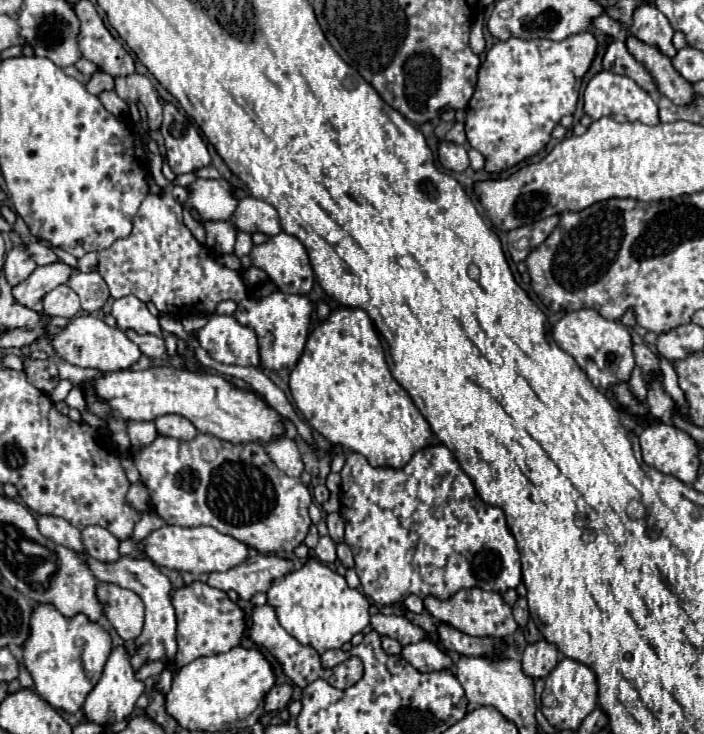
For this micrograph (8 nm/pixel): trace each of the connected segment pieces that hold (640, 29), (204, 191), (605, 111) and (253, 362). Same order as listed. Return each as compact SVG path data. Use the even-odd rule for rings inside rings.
M640 4L634 8L632 14L632 26L630 32L646 42L652 44L656 48L660 48L660 52L664 52L666 56L676 56L676 48L672 44L672 26L668 22L668 18L652 4Z
M196 180L192 194L186 202L188 208L196 208L204 220L228 220L236 210L238 200L232 194L232 184L226 180Z
M608 70L598 72L596 76L590 78L586 90L584 90L584 112L592 118L598 120L602 116L610 116L616 122L642 122L642 124L658 124L658 106L652 100L652 96L642 90L632 78L614 74Z
M210 316L208 324L198 330L200 346L222 364L238 364L238 366L258 366L258 340L250 328L244 328L236 322L234 316Z

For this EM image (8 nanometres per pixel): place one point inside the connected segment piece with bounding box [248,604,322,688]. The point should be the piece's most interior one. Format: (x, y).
(301, 664)

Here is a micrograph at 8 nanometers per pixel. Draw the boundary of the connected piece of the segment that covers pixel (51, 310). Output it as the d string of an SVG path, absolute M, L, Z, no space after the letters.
M62 284L58 288L54 288L52 292L48 292L42 300L44 304L44 312L48 316L64 316L64 318L74 318L80 312L80 300L78 294Z

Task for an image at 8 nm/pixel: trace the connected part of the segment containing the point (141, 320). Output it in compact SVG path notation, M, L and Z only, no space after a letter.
M132 294L114 300L112 316L116 318L120 330L132 328L132 330L136 330L140 334L156 334L156 336L162 334L158 318L152 316L148 312L146 304L142 300L138 300L136 296L132 296Z

